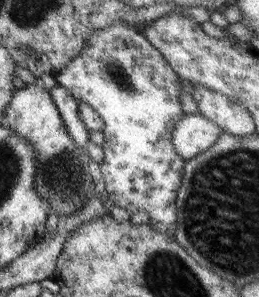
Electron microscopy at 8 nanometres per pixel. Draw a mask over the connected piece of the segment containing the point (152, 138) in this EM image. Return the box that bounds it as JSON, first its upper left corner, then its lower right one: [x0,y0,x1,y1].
[54,21,186,236]

